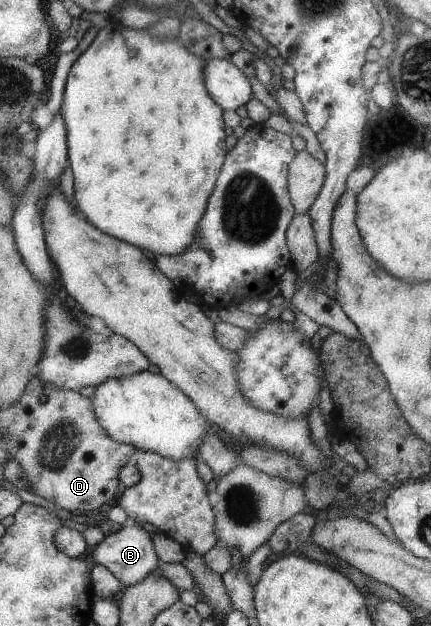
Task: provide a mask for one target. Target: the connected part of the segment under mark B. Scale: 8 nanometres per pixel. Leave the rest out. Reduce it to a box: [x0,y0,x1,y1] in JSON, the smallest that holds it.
[94,522,159,588]

